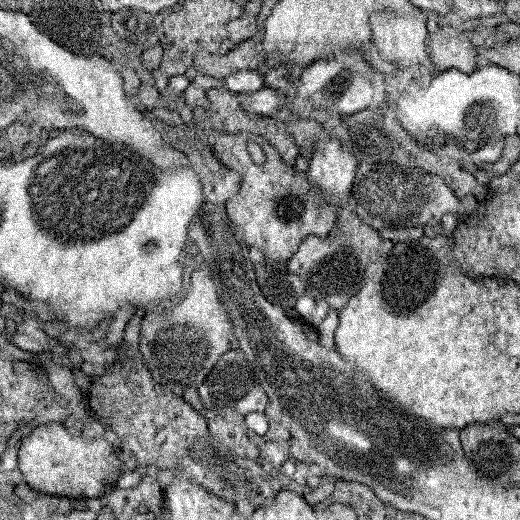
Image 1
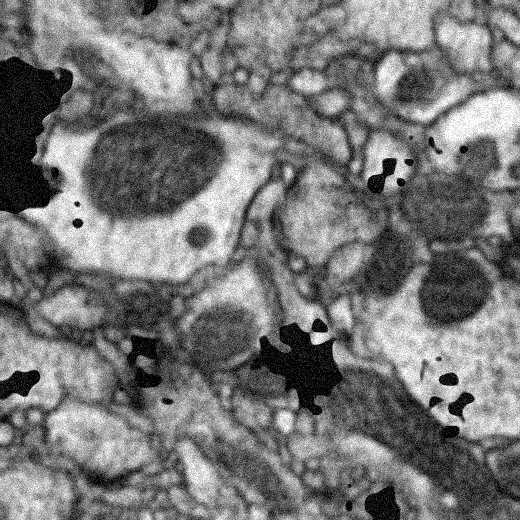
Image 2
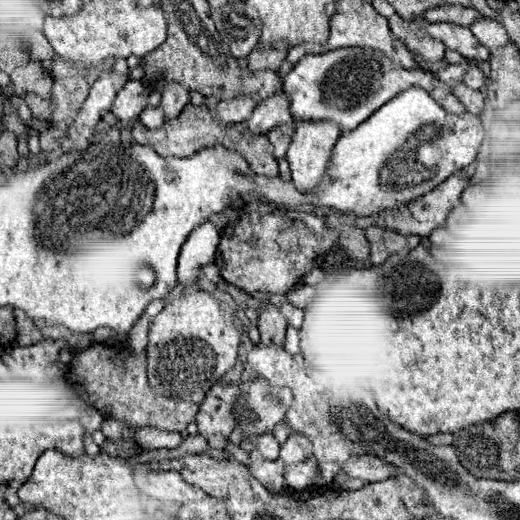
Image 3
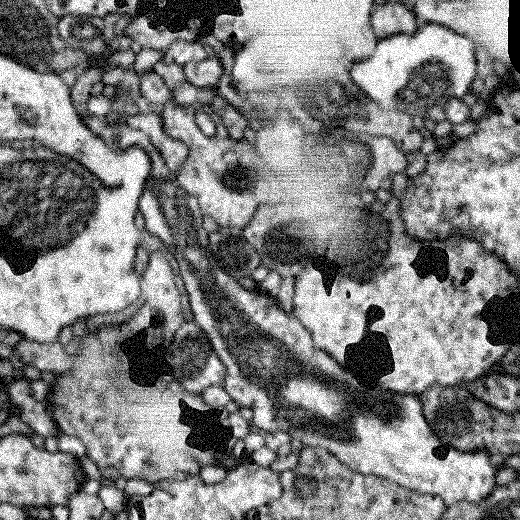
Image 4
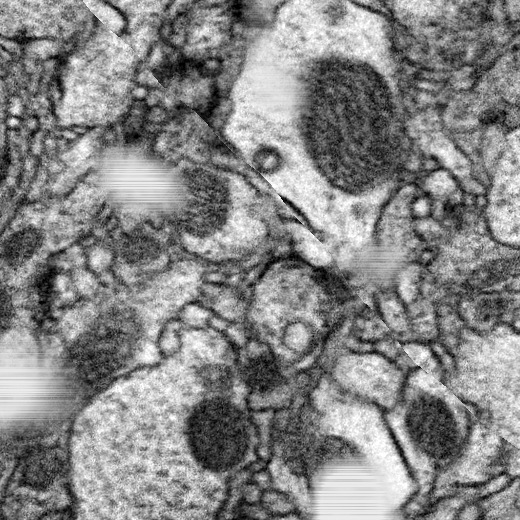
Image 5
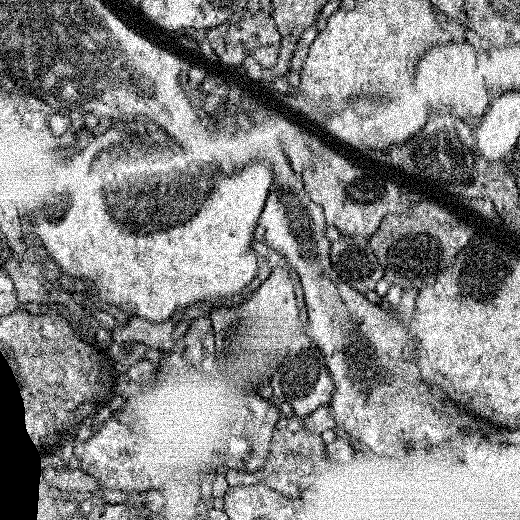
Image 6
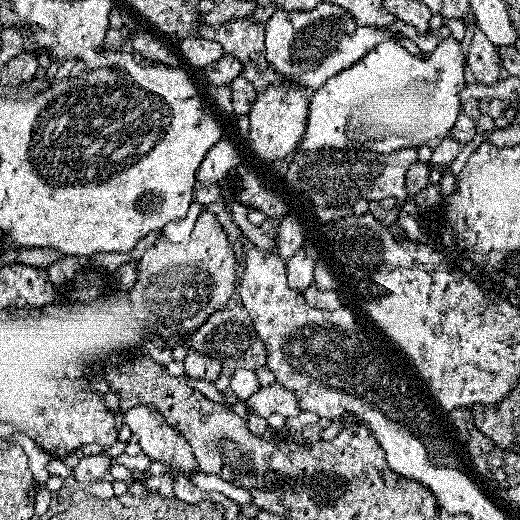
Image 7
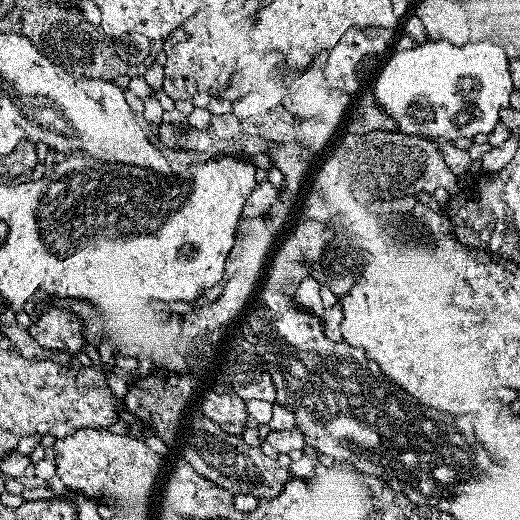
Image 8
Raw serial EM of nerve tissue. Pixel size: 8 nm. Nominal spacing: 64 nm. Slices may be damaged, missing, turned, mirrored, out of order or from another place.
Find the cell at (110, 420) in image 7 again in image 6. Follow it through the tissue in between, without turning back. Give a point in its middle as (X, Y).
(121, 461)

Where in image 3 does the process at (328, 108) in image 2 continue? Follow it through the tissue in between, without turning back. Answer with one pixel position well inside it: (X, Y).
(274, 112)

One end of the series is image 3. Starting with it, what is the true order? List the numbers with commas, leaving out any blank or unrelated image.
3, 5, 7, 2, 8, 1, 4, 6

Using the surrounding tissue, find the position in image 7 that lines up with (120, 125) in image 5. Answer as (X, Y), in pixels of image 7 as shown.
(109, 382)

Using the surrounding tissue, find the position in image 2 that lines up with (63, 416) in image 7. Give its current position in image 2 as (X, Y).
(111, 441)

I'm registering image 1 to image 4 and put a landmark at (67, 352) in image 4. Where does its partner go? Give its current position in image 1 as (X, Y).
(107, 344)

